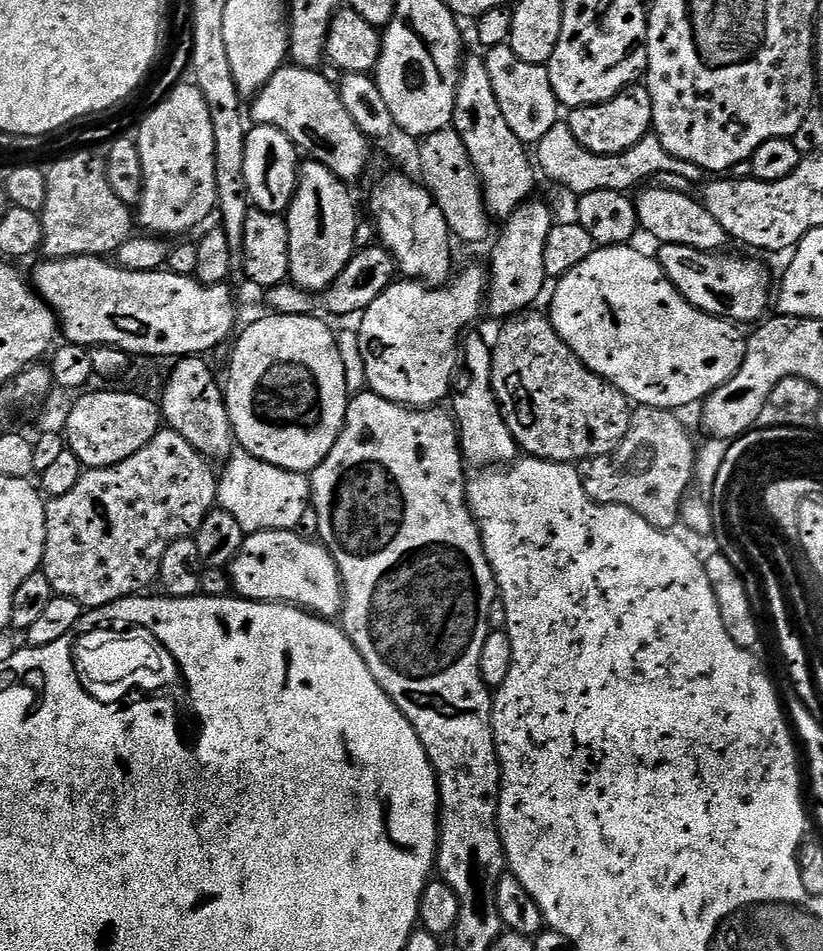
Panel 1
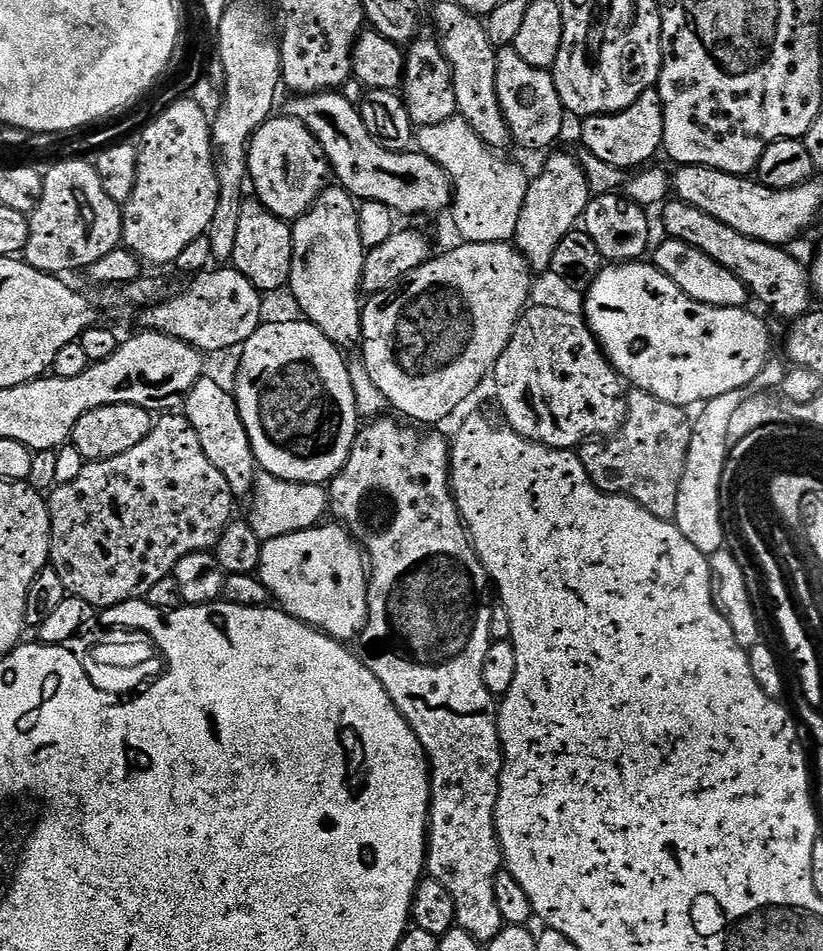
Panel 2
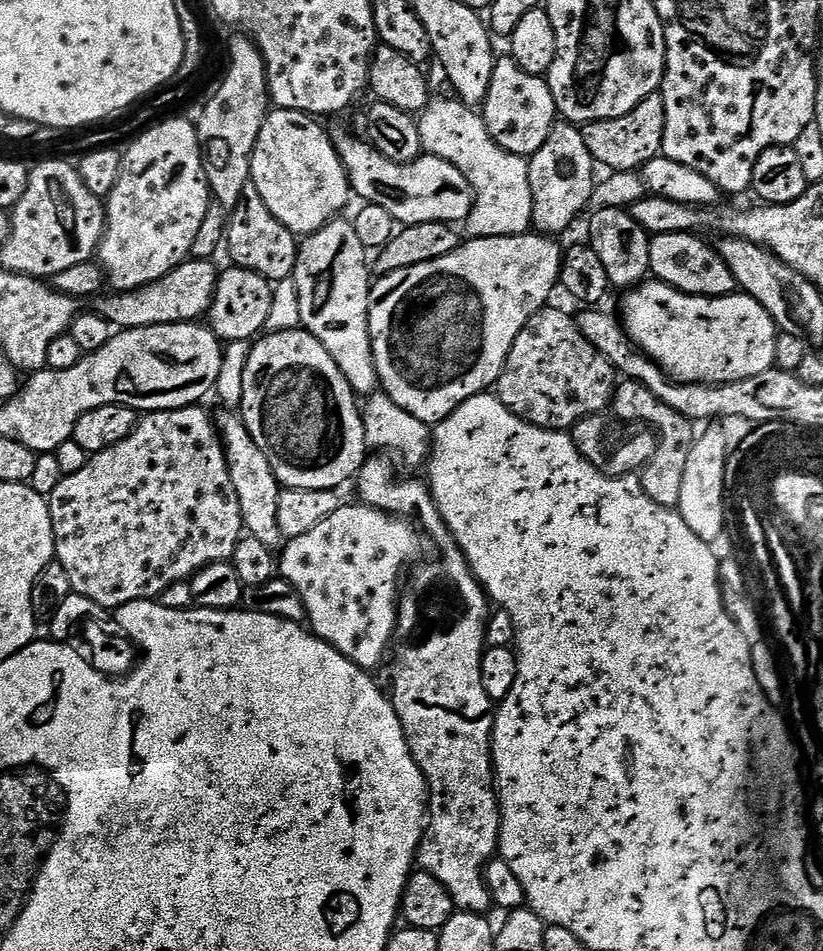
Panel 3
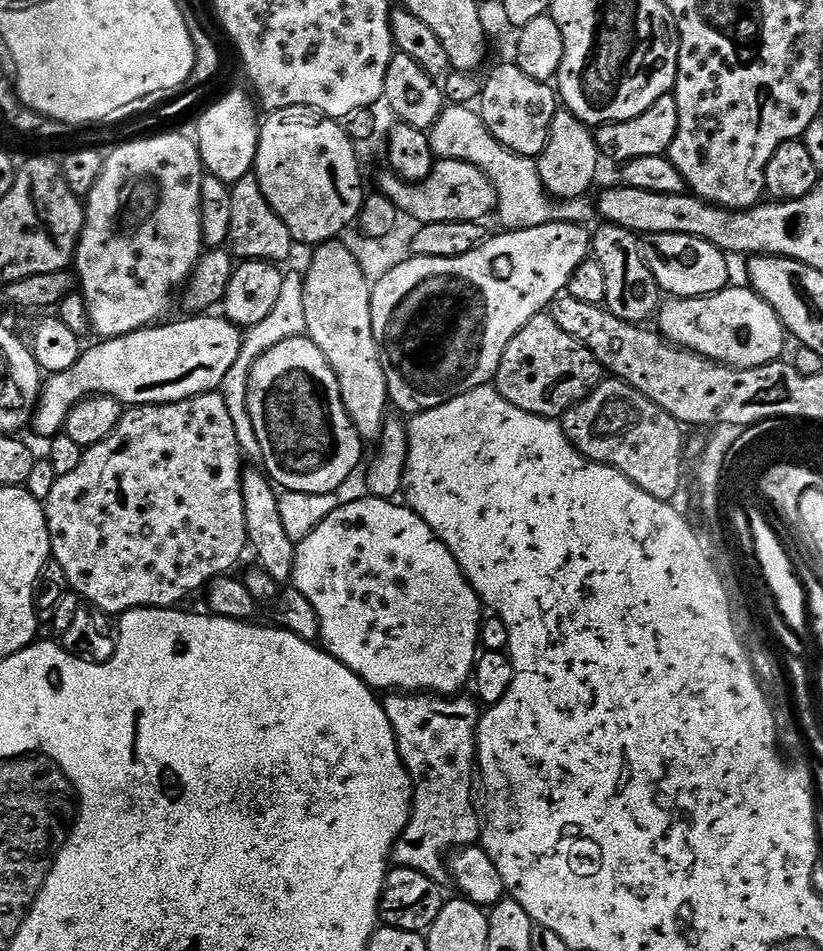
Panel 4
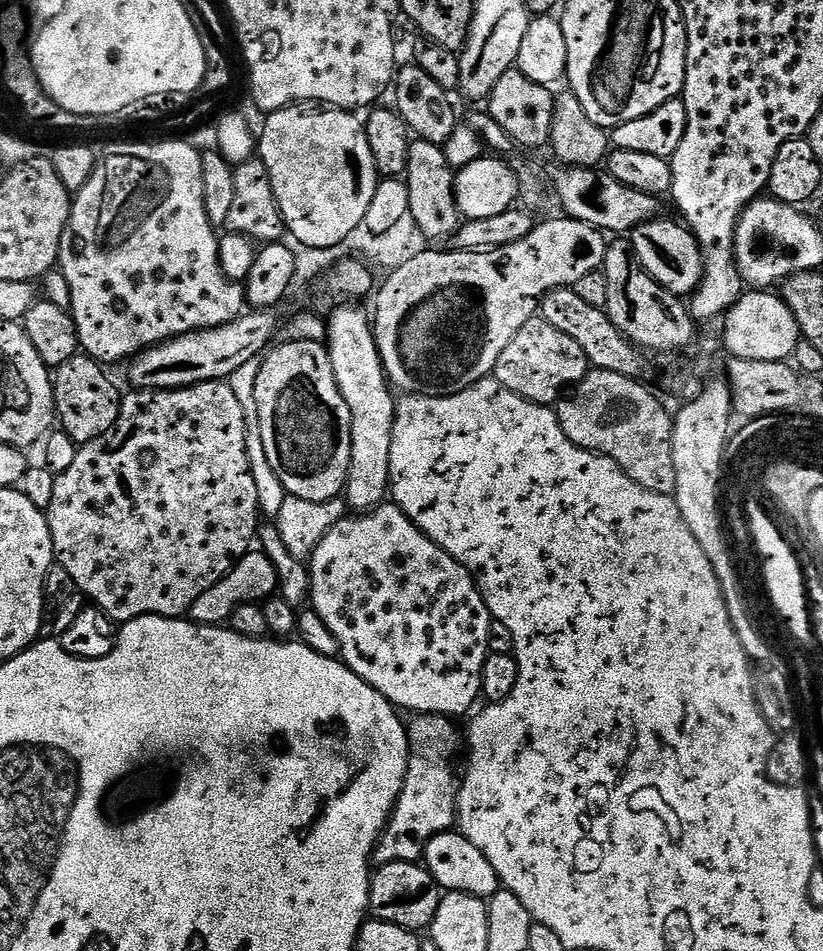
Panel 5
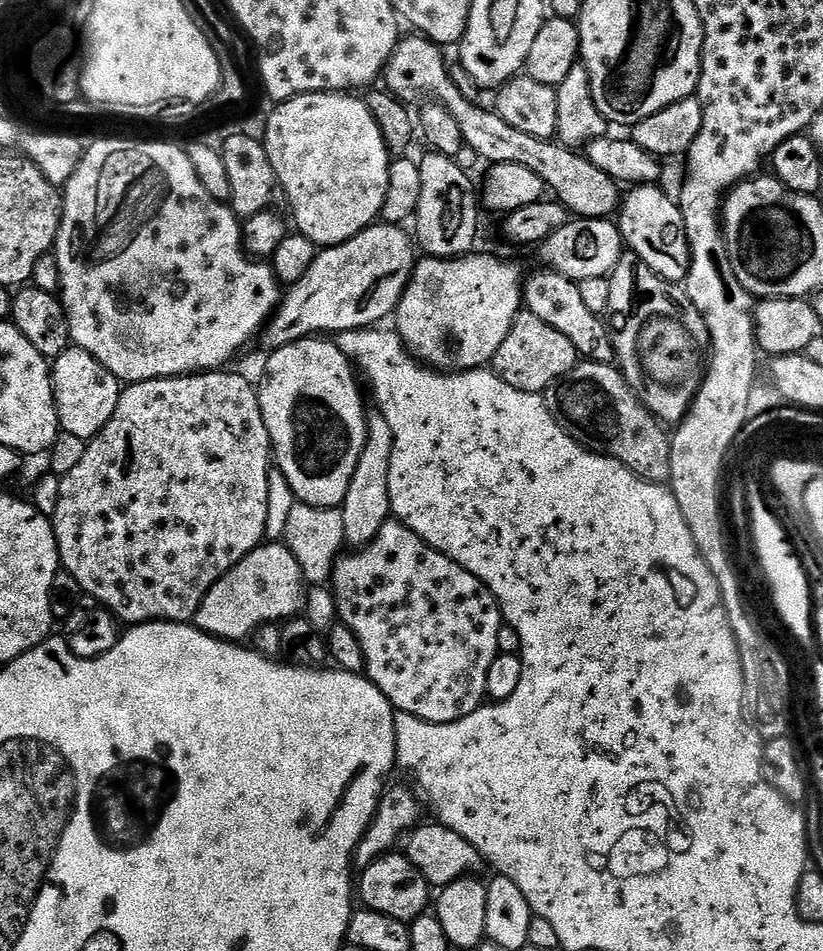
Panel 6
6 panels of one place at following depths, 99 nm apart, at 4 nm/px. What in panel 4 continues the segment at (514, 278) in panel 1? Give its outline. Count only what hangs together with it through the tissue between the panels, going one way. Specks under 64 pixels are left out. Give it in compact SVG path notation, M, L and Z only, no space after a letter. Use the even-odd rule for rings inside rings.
M560 108L551 123L547 145L537 159L539 176L544 188L556 199L572 199L585 195L597 172L602 154L596 144L595 133L568 109Z

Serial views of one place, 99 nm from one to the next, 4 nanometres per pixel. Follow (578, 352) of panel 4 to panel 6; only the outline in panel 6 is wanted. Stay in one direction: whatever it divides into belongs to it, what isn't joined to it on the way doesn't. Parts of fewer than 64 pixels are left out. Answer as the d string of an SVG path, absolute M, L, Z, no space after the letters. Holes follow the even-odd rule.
M524 310L510 326L506 338L502 338L502 346L498 346L490 368L502 378L502 382L514 386L514 390L543 394L577 363L578 353L574 350L574 342L570 342L566 334L558 334L554 326L546 326L542 318L534 318L534 314Z

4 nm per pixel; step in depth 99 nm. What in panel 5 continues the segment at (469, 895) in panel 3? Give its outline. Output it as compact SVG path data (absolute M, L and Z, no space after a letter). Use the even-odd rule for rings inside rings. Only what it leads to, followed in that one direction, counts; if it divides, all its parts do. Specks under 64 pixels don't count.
M419 714L413 715L407 721L406 727L408 730L408 769L406 770L406 778L402 786L402 794L398 798L396 808L392 812L392 816L388 819L388 825L384 827L380 834L380 839L376 842L376 848L372 851L371 863L376 866L384 866L380 864L392 864L395 860L404 860L400 862L416 862L424 855L424 845L430 842L435 835L449 831L457 823L458 820L458 772L452 769L452 763L456 760L456 728L451 719L447 716L422 716Z

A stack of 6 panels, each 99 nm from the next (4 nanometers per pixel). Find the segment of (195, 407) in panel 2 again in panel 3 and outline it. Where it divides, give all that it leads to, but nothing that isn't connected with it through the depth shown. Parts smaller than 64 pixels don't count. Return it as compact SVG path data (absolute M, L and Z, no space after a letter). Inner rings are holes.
M235 411L215 413L214 427L224 448L230 482L234 482L234 494L238 494L238 506L242 510L244 532L258 538L258 542L262 542L267 548L275 549L282 540L280 524L276 518L282 485L277 480L274 470L270 470L270 462L266 462L266 454L258 450L254 438L246 430L244 421Z

